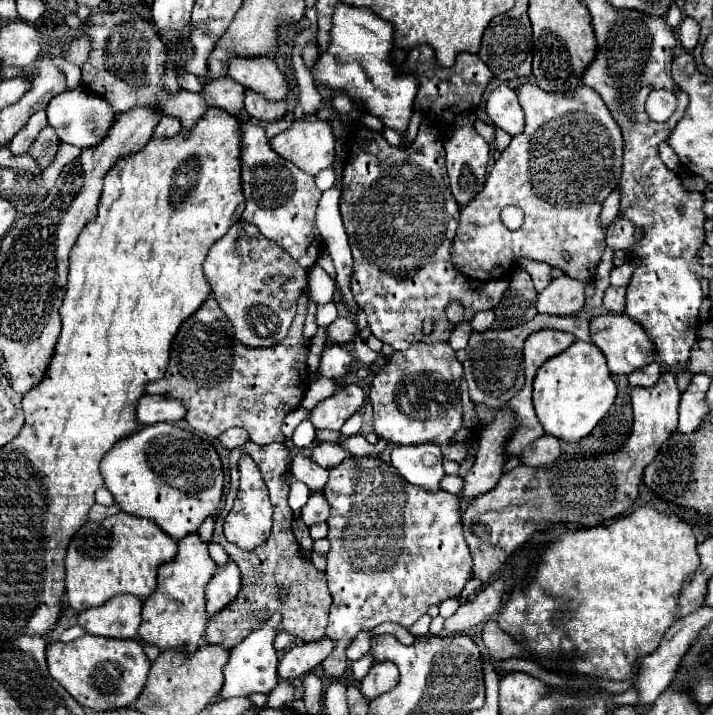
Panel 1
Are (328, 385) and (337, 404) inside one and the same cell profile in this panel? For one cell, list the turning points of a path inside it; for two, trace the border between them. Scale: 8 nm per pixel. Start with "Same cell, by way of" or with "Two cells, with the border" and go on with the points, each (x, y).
Two cells, with the border (309, 412), (312, 411), (312, 409), (314, 409), (314, 407), (316, 407), (316, 405), (320, 401), (323, 401), (324, 399), (331, 397), (335, 393)

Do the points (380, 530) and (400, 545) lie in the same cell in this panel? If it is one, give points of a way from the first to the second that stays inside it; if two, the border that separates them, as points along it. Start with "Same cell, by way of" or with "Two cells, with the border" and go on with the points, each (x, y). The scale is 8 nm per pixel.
Same cell, by way of (391, 534)

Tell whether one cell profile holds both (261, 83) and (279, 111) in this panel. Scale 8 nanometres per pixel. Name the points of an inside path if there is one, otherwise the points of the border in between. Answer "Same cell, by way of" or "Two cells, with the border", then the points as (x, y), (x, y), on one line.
Two cells, with the border (245, 90), (254, 91), (254, 93), (261, 95), (261, 98), (267, 99), (269, 102), (288, 101)

